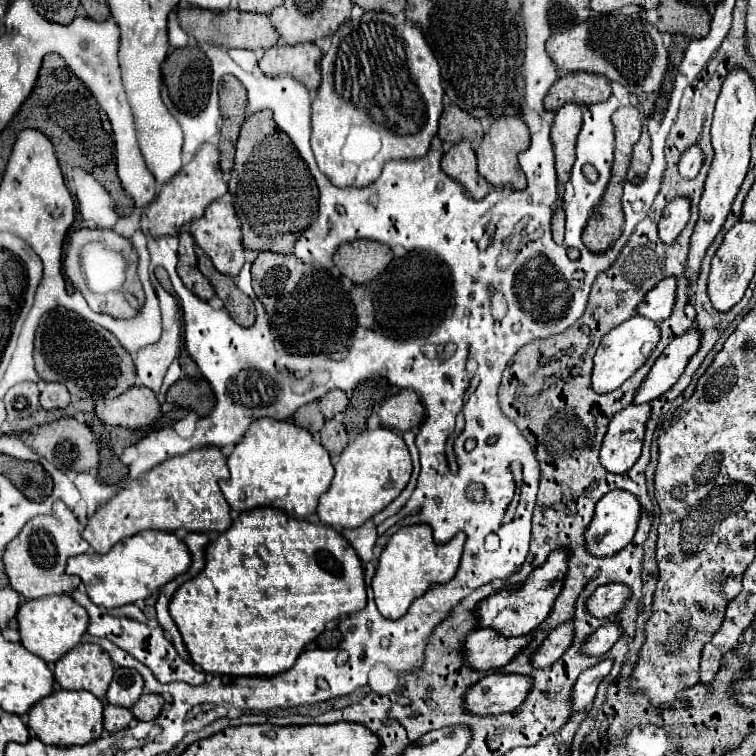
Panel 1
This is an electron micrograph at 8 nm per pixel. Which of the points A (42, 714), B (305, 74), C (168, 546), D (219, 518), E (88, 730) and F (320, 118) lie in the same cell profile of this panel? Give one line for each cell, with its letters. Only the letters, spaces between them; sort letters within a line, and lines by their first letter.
A E
B
C
D
F

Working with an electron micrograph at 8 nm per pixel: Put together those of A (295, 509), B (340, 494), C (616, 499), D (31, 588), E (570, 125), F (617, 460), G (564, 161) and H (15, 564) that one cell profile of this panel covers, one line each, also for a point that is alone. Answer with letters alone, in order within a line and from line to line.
A
B
C
D H
E G
F

